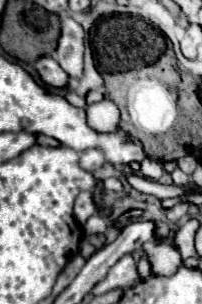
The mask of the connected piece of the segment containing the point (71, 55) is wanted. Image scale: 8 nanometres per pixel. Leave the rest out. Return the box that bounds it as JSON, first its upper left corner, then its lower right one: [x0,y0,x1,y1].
[53,16,83,78]

